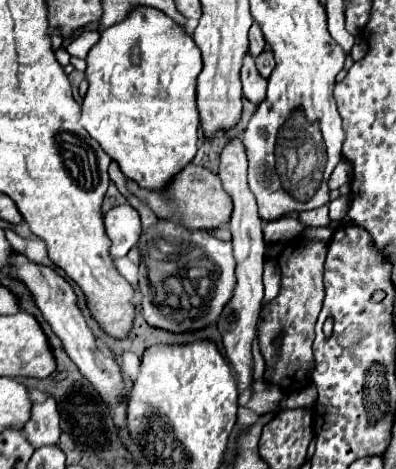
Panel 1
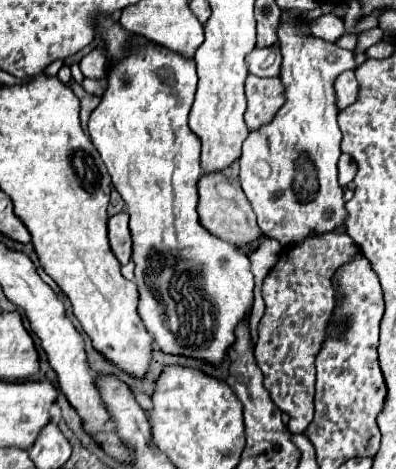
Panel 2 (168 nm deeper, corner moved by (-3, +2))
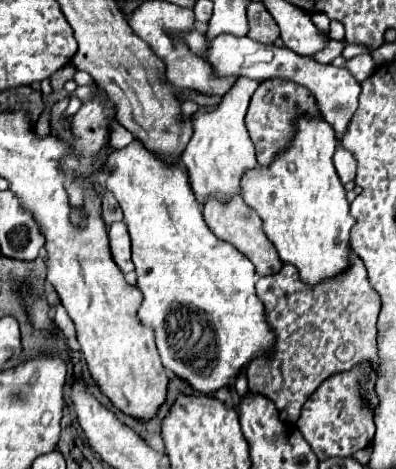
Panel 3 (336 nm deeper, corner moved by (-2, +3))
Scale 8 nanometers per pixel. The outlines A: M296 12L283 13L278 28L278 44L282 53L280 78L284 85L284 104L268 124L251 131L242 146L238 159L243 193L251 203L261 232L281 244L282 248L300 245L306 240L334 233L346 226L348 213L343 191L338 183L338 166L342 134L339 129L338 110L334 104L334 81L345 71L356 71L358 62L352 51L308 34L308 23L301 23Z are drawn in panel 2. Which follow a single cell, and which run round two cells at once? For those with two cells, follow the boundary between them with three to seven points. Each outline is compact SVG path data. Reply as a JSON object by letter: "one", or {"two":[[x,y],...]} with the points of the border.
{"A":"one"}

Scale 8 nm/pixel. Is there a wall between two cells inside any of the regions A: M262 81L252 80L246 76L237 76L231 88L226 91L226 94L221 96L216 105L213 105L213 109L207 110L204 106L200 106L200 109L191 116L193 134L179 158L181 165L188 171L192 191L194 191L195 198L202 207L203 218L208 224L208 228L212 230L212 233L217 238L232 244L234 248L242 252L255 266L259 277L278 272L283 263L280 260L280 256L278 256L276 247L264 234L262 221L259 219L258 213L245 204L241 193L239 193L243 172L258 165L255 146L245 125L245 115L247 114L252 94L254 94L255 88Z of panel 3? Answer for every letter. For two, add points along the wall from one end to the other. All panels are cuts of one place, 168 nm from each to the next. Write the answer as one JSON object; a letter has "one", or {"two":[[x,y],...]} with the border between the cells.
{"A":{"two":[[238,193],[236,192],[226,200],[209,196],[203,202],[203,205]]}}

